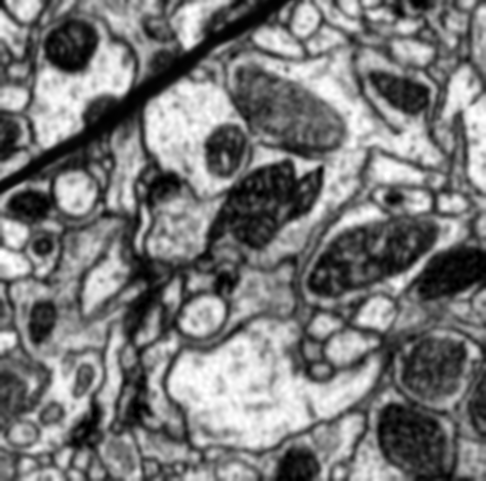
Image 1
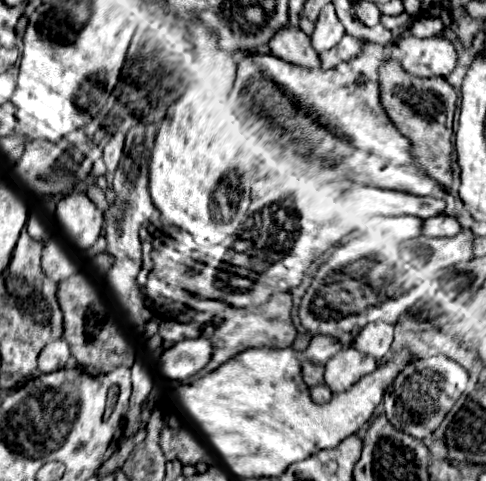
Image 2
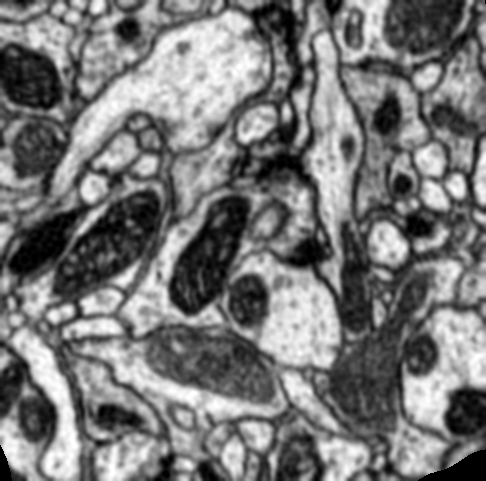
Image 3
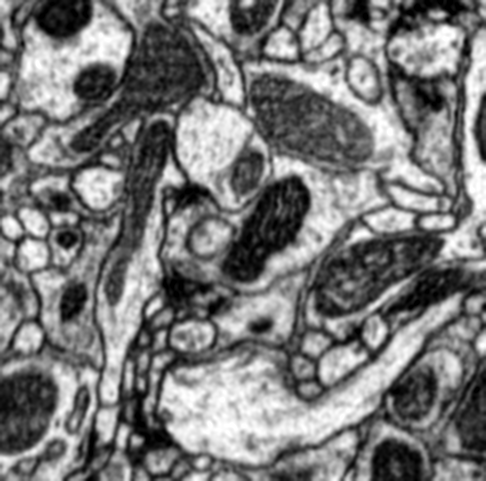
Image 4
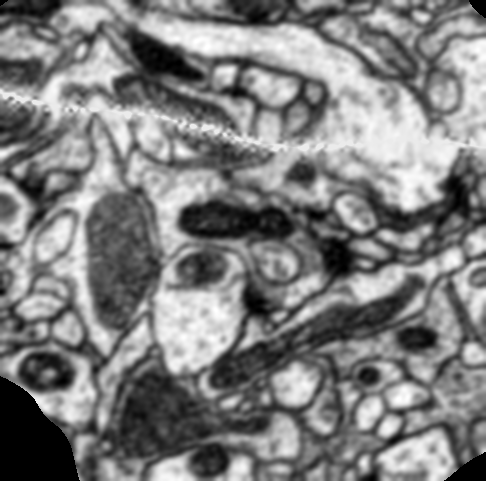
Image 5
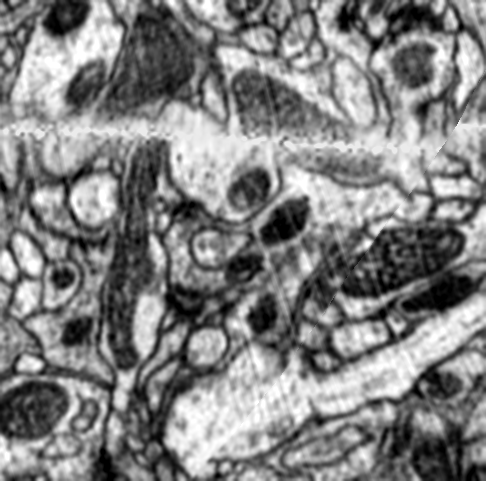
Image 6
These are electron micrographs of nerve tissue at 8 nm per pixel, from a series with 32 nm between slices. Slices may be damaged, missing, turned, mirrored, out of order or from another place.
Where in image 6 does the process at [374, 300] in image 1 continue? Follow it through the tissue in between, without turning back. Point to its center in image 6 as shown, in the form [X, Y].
[398, 325]

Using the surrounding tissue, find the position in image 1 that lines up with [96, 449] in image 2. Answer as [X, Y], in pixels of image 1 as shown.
[69, 423]

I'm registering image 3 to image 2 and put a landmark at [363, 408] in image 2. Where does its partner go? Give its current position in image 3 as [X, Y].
[88, 124]

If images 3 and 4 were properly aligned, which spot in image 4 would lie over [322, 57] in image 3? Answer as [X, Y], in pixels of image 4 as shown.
[113, 381]

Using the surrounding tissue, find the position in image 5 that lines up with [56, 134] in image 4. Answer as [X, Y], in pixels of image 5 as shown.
[269, 450]

